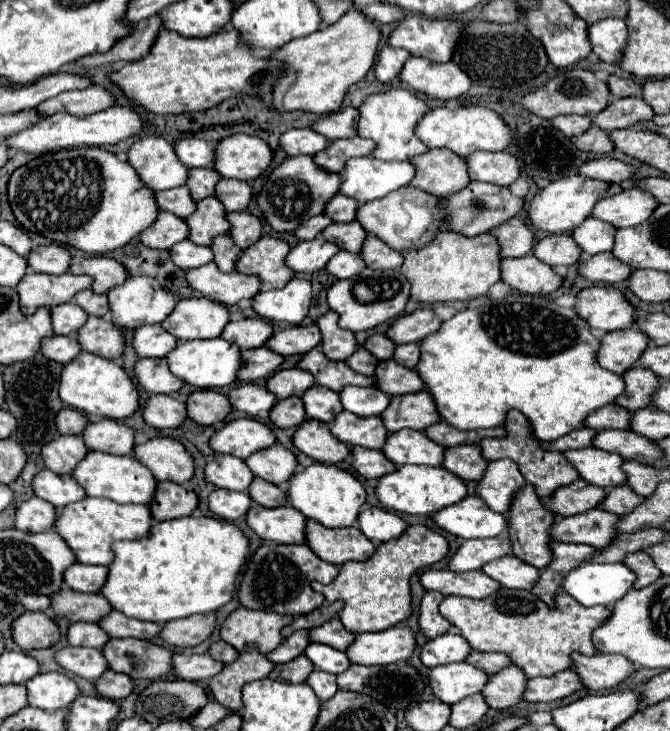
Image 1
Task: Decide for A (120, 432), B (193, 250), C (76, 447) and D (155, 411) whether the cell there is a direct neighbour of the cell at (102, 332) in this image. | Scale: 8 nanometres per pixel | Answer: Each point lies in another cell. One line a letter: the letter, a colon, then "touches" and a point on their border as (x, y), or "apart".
A: apart
B: apart
C: apart
D: apart

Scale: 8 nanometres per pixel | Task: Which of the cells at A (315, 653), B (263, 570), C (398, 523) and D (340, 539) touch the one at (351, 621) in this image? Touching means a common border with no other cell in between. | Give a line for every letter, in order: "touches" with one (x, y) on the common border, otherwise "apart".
A: apart
B: touches (323, 584)
C: touches (394, 538)
D: touches (360, 561)

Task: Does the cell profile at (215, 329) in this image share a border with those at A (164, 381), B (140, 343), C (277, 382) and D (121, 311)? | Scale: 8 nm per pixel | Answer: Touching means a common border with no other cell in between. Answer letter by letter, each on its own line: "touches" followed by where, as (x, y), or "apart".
A: apart
B: touches (169, 332)
C: apart
D: touches (172, 311)

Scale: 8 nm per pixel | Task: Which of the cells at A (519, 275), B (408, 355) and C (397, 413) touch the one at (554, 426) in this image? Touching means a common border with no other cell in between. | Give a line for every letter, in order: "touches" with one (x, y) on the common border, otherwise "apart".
A: touches (531, 293)
B: touches (421, 355)
C: touches (434, 402)

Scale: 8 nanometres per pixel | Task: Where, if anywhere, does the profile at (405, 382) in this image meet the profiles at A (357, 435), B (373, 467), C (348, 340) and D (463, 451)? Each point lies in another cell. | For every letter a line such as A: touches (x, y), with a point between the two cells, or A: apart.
A: apart
B: apart
C: apart
D: apart

